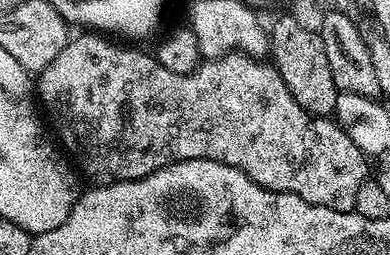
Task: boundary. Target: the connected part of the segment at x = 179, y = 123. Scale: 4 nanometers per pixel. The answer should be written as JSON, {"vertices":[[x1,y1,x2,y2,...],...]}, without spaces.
{"vertices":[[85,31,82,34,82,37,74,36,70,39,63,47,63,51,59,51,59,55,55,55,55,59,36,78,35,93,39,98,39,105,44,116,46,118,49,116,53,120,54,130,52,129,52,132,55,137,55,132,57,132,56,140,63,146,64,152,75,162,76,168,82,174,85,172,93,180,90,182,94,186,114,185,120,181,138,181,163,167,175,164,176,161,207,159,243,171,255,184,262,185,264,189,269,189,272,193,299,195,299,199,303,199,309,205,331,207,340,213,353,212,355,195,358,193,359,187,370,176,368,165,370,162,366,155,361,153,360,149,355,147,355,144,351,143,351,139,337,126,336,120,329,117,315,117,313,114,303,111,303,107,299,107,299,103,295,103,295,99,291,95,291,91,287,91,287,83,283,83,276,65,265,59,248,57,245,53,228,53,222,57,202,60,194,73,175,75,175,71,167,71,167,67,160,65,152,52,144,53,141,49,132,49,129,46,132,44,129,43,116,45,113,42,116,40,97,31]]}

